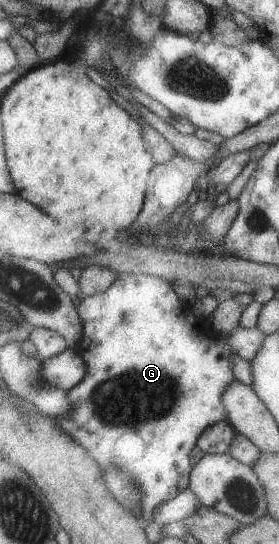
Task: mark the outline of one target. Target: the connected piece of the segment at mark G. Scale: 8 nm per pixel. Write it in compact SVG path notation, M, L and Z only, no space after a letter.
M120 273L116 278L116 282L112 284L112 288L105 293L98 293L94 296L87 296L81 301L79 312L83 323L85 324L85 335L82 344L78 348L78 352L82 354L82 358L86 361L88 370L86 378L83 378L80 384L77 384L72 390L68 390L70 399L70 412L66 416L56 416L56 422L60 426L60 430L64 434L68 434L70 438L74 438L78 444L82 444L86 450L98 461L98 464L106 470L106 468L122 468L122 472L126 472L134 484L138 486L140 494L142 494L141 514L146 522L154 521L154 510L165 502L181 495L191 482L191 472L193 471L192 460L190 454L196 448L197 440L202 436L202 432L210 426L218 422L228 421L228 412L226 412L224 400L224 392L236 383L238 380L234 374L234 366L232 366L232 354L235 354L228 338L218 334L209 326L205 320L201 319L194 313L193 305L186 304L180 300L180 296L176 294L174 286L167 278L147 275L144 273Z

